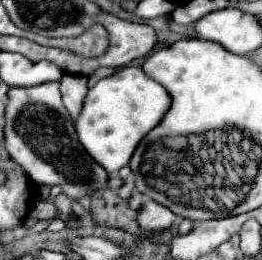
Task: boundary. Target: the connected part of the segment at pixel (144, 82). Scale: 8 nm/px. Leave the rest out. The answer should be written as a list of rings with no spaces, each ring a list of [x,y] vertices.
[[[124,66],[88,90],[88,96],[76,118],[76,132],[86,152],[108,174],[116,174],[130,162],[138,142],[164,118],[168,108],[170,96],[164,86],[148,78],[138,66]]]

